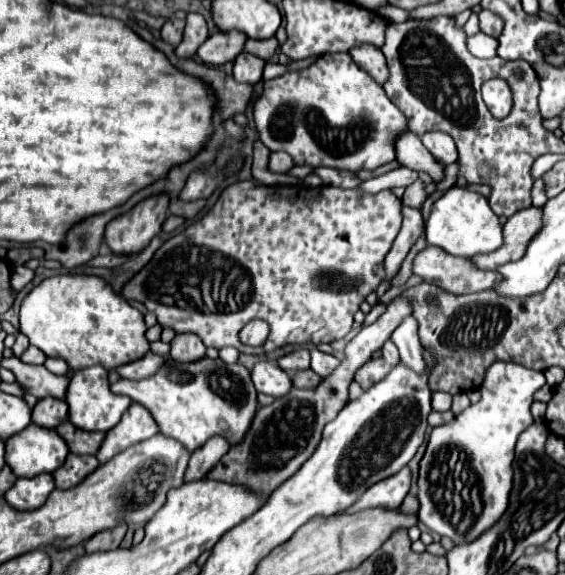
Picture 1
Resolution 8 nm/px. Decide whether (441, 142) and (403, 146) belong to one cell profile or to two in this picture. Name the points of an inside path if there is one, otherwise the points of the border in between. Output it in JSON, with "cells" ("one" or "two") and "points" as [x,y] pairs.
{"cells":"two","points":[[420,134],[420,138],[423,142],[423,145],[432,153],[432,156],[436,157],[436,160],[440,161],[440,164],[446,166]]}

